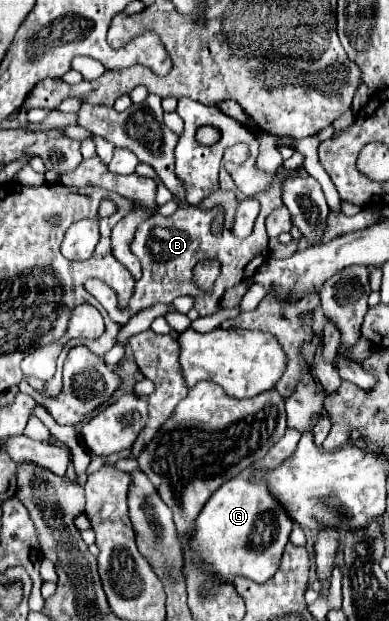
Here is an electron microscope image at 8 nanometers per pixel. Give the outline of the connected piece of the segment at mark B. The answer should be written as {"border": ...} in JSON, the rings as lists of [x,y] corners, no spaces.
{"border":[[[276,174],[272,184],[268,186],[268,190],[264,190],[262,194],[256,194],[254,198],[260,202],[262,210],[258,214],[258,222],[254,226],[254,232],[248,236],[248,240],[240,240],[232,234],[228,234],[228,230],[224,228],[220,236],[214,236],[210,226],[216,220],[216,214],[224,214],[224,206],[218,204],[210,210],[198,208],[198,206],[186,206],[186,208],[178,208],[172,216],[160,216],[160,214],[152,214],[150,218],[146,218],[146,222],[142,222],[142,226],[138,226],[134,242],[132,242],[132,252],[140,258],[142,262],[142,278],[136,282],[136,290],[128,302],[128,306],[124,310],[110,310],[109,317],[118,322],[118,324],[126,324],[138,310],[148,308],[152,304],[158,302],[172,302],[178,296],[190,296],[196,302],[198,314],[200,316],[208,316],[208,314],[216,314],[220,308],[220,298],[222,296],[204,296],[200,290],[196,290],[190,284],[190,276],[192,276],[192,268],[196,266],[198,260],[202,258],[216,258],[222,262],[222,294],[232,288],[234,284],[244,280],[244,272],[246,266],[250,264],[250,268],[258,270],[258,266],[266,260],[264,254],[268,254],[268,234],[264,228],[264,218],[282,206],[282,184],[284,184],[284,176]]]}

